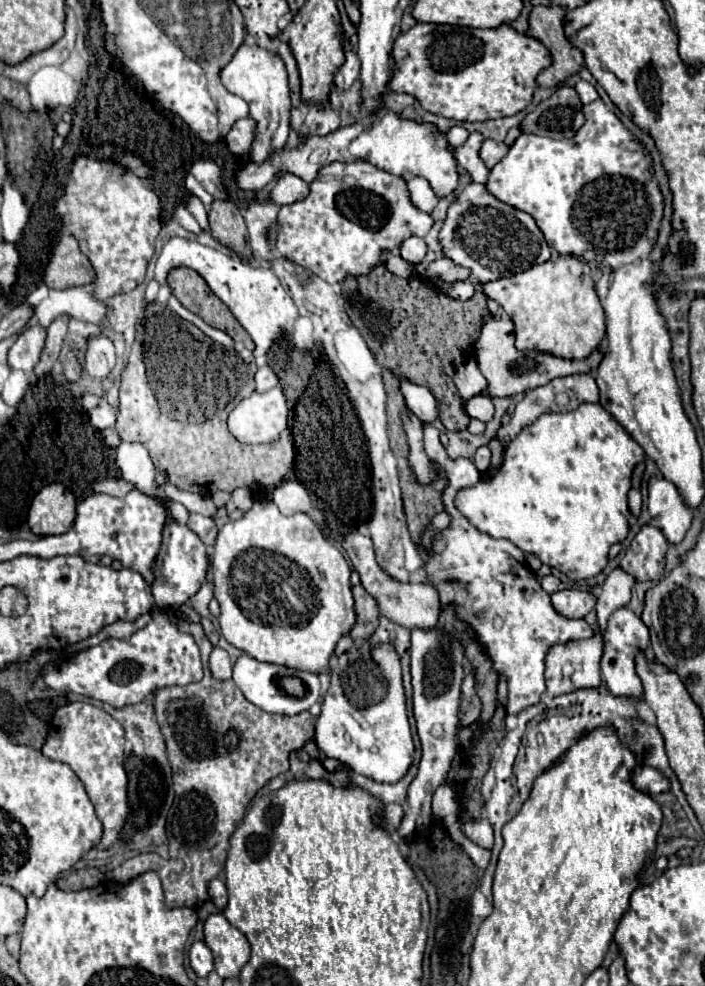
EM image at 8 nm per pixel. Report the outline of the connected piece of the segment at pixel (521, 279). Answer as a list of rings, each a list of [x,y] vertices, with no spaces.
[[[571,256],[531,266],[529,270],[479,284],[487,298],[503,306],[515,324],[515,348],[547,352],[565,360],[585,360],[605,338],[605,314],[595,294],[589,268]]]

